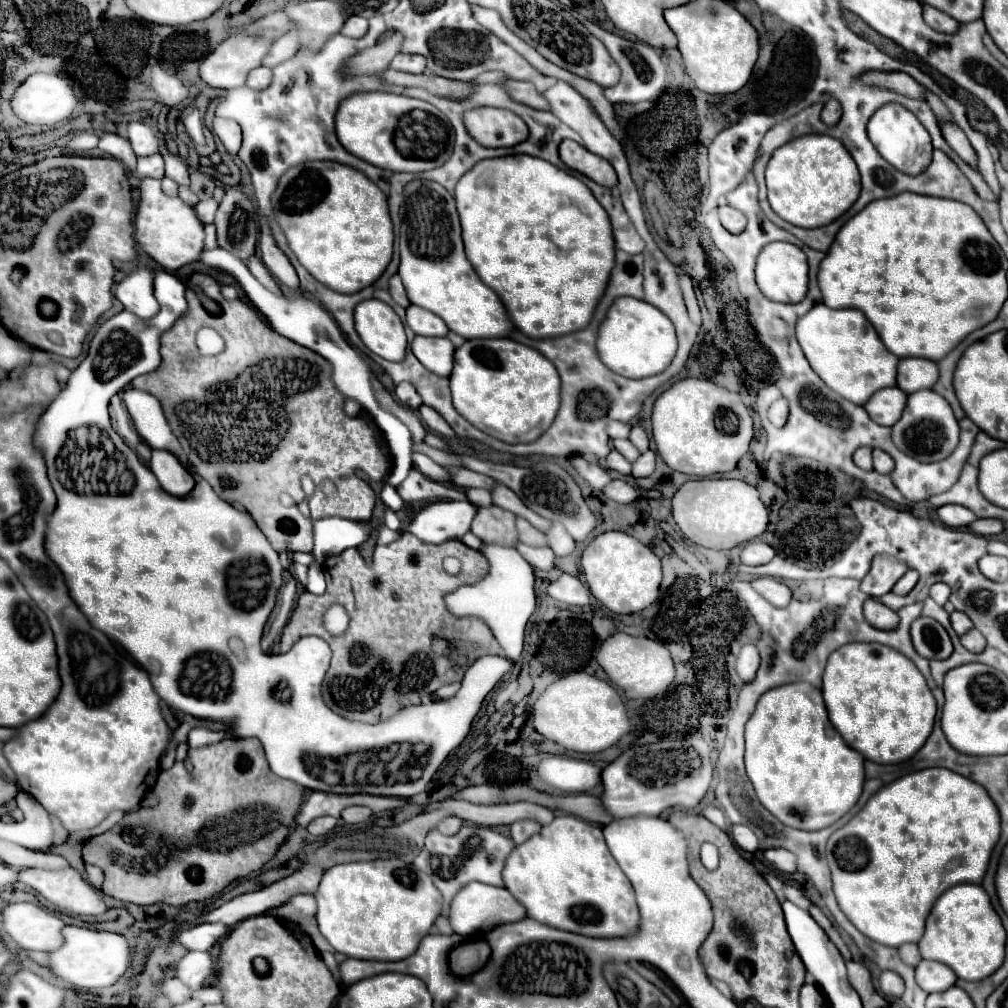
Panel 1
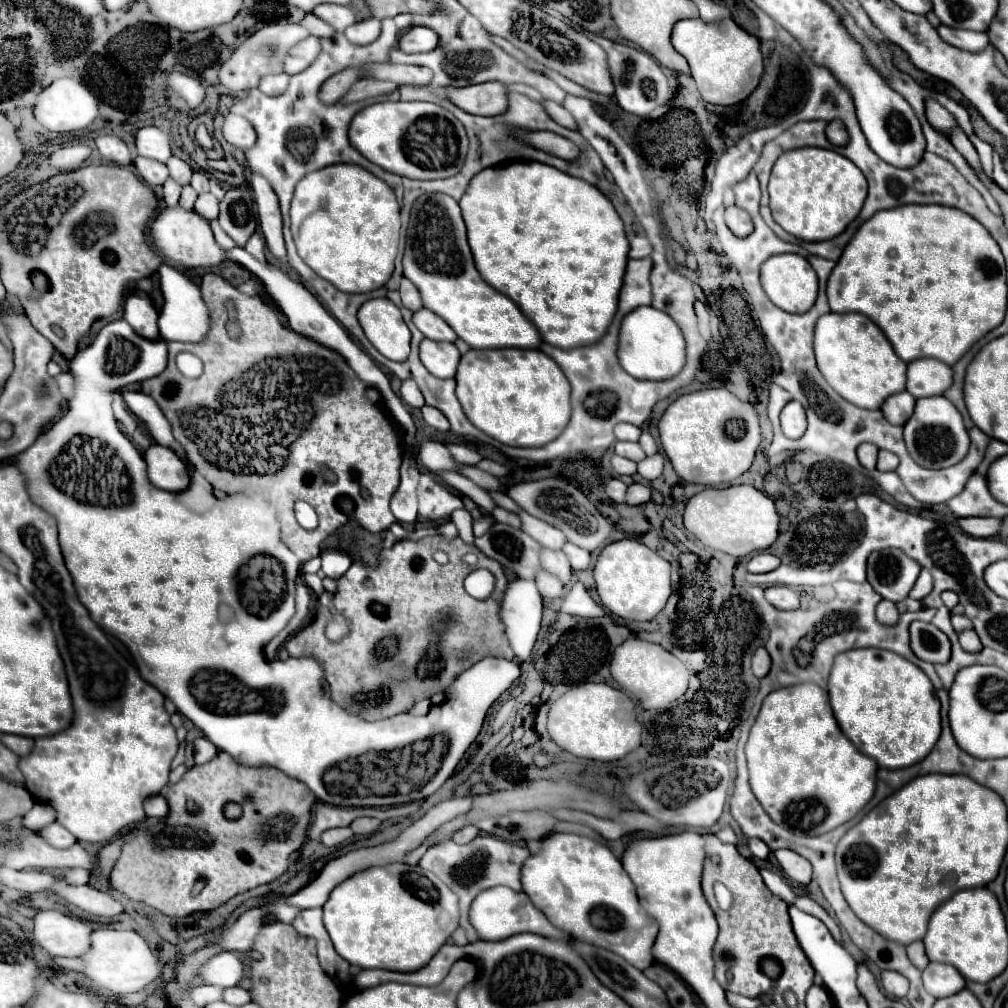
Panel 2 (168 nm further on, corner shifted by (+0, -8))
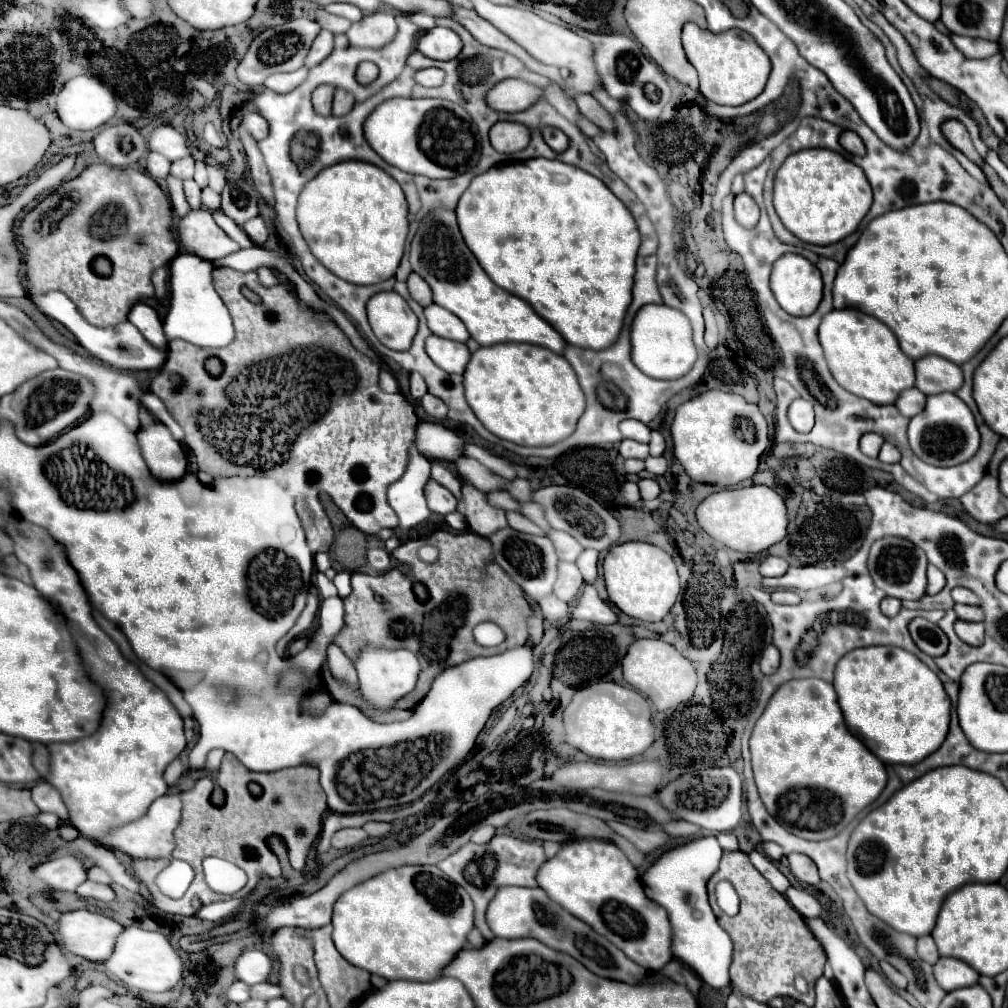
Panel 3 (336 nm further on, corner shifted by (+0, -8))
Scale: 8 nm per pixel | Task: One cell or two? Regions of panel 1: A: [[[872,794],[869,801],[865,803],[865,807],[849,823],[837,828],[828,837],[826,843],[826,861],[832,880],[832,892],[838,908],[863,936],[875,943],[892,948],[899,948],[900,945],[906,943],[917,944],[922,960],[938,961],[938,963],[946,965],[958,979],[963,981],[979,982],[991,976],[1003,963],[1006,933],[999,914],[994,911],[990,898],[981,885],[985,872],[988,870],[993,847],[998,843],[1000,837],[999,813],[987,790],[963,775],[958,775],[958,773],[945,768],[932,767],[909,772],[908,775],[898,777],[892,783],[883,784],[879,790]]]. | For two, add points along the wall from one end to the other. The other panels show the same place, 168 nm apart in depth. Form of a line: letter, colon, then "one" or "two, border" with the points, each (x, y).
A: two, border (980, 884), (965, 882), (951, 886), (932, 906), (926, 917), (923, 933), (916, 943)

